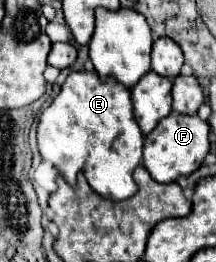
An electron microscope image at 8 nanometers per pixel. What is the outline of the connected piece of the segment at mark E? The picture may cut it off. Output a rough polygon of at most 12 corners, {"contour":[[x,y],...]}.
{"contour":[[69,73],[37,149],[69,185],[133,197],[129,89]]}

